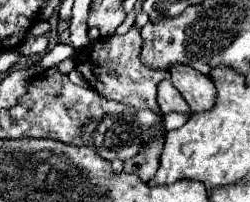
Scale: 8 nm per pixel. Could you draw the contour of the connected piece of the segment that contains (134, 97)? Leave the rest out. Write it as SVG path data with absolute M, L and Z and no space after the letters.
M132 26L126 34L112 34L112 36L104 36L104 38L98 38L98 40L94 40L94 42L90 42L88 46L84 46L82 50L78 50L78 56L74 58L74 70L78 70L86 80L88 80L88 84L92 86L92 90L96 92L96 94L100 94L102 98L106 98L106 100L114 100L114 102L120 102L120 104L126 104L126 106L132 106L132 108L148 108L148 110L152 110L154 114L158 114L160 118L162 118L162 114L160 114L160 110L158 110L158 102L156 102L156 86L158 86L158 82L160 80L164 80L164 78L168 78L168 72L166 70L160 70L160 68L148 68L142 60L140 60L140 48L142 48L142 36L140 36L140 30L138 30L138 26Z

